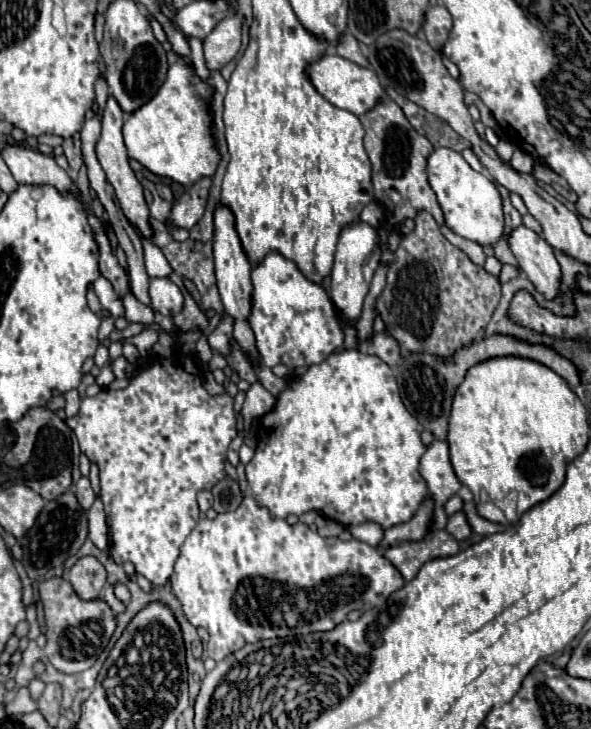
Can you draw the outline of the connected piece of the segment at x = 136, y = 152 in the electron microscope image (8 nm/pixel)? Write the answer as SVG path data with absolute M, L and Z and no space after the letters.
M181 56L173 66L169 66L159 94L155 94L147 106L141 106L127 116L123 138L129 158L135 158L153 174L173 178L183 186L191 186L205 176L213 176L221 162L211 112L213 92L215 88L195 74L191 60Z

